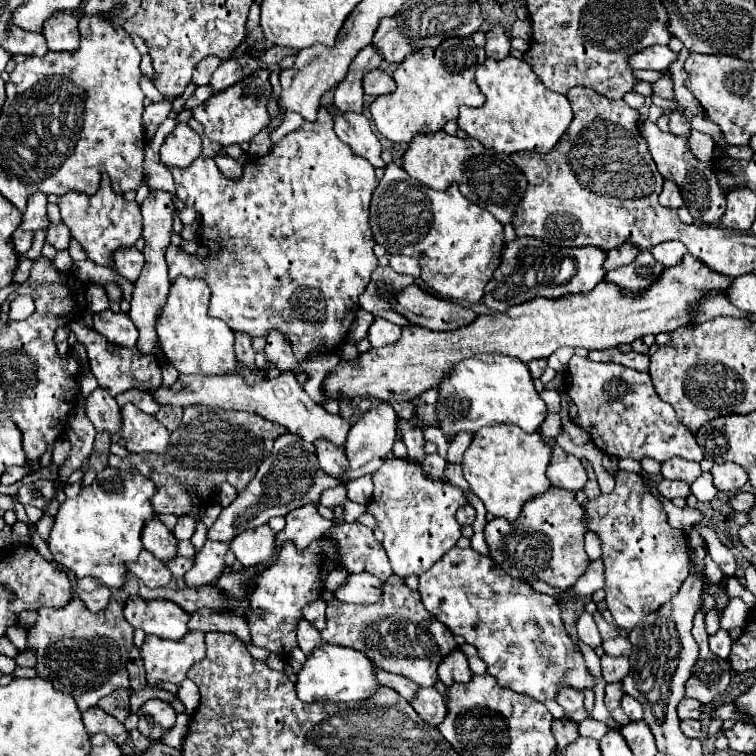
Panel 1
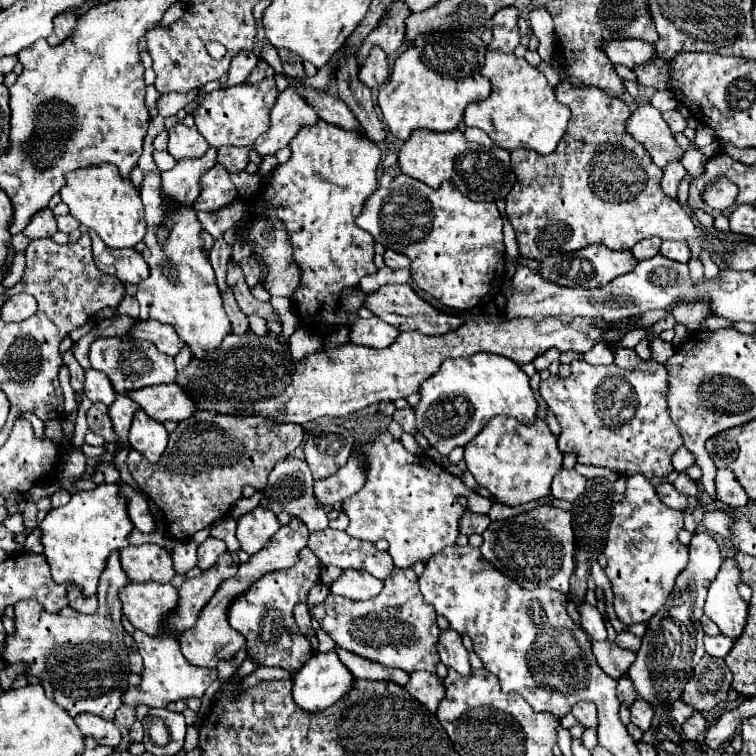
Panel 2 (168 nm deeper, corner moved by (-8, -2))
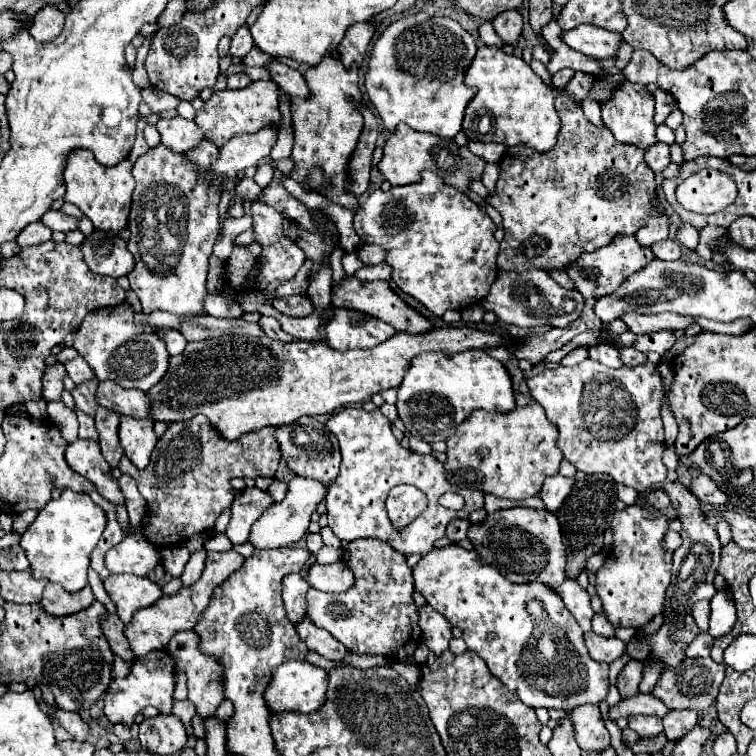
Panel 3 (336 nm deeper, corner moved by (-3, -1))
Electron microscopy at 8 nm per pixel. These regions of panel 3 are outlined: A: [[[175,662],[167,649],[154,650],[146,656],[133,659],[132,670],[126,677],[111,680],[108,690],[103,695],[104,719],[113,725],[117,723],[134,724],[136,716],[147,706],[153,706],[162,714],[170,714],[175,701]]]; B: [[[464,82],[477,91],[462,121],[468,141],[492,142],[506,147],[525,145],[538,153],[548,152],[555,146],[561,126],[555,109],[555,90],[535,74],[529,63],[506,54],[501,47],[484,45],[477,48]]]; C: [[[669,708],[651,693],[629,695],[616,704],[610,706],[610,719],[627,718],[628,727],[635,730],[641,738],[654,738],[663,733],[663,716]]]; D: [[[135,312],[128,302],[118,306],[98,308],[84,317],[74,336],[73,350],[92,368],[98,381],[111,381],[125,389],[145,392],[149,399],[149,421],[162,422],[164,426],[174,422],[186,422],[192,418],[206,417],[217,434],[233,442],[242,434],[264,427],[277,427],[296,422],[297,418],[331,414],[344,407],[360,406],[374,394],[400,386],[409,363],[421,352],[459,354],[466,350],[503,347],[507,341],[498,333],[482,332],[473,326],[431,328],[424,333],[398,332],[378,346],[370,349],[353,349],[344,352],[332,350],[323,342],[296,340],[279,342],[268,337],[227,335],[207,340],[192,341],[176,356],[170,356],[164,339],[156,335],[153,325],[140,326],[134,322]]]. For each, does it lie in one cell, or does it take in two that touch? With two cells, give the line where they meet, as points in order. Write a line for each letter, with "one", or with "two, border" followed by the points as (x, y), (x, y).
A: one
B: one
C: two, border (662, 718), (652, 714), (636, 714), (627, 719)
D: two, border (170, 356), (167, 369), (163, 375), (145, 393)

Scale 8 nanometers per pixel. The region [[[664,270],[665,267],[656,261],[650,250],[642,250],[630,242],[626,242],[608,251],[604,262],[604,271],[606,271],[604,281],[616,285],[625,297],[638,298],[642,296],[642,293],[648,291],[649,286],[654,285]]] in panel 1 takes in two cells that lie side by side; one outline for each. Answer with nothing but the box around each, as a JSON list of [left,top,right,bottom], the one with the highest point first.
[[604,242,642,271],[604,250,664,298]]

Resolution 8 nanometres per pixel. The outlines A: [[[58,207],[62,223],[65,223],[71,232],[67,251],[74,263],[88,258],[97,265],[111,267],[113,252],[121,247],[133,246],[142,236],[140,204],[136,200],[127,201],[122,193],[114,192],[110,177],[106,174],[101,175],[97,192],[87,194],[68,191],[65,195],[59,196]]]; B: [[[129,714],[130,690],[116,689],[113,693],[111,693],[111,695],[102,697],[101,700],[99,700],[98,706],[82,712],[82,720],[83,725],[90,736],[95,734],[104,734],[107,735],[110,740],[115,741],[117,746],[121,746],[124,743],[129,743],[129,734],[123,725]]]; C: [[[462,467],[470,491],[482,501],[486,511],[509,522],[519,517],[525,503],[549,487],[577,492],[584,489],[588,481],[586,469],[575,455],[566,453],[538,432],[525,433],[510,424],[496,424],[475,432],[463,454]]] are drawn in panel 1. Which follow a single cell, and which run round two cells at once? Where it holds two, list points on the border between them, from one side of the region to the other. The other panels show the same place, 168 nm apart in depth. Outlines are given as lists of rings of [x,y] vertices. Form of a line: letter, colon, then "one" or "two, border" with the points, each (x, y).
A: two, border (71, 237), (76, 240), (88, 257)
B: two, border (98, 706), (110, 714), (122, 723)
C: two, border (551, 443), (550, 459), (545, 472), (551, 486)

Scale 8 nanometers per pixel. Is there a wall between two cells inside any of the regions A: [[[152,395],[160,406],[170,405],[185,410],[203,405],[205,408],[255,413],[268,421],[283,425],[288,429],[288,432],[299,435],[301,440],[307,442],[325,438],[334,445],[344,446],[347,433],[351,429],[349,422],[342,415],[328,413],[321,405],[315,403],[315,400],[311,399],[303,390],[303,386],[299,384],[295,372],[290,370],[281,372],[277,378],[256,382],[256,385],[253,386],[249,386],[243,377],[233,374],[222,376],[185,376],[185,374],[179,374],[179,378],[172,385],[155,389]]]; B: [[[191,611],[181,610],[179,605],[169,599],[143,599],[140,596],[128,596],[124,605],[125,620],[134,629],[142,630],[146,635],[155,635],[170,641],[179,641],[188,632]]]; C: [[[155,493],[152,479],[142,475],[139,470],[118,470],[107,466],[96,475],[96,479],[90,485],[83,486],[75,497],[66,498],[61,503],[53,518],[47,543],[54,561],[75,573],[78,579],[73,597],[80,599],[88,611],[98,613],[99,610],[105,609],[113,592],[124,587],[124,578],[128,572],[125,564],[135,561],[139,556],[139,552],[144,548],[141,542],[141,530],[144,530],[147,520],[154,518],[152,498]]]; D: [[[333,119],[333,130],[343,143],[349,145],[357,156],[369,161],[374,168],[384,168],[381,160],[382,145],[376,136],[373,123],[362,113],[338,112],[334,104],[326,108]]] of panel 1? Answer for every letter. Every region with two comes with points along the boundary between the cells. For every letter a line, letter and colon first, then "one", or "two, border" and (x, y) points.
A: one
B: one
C: two, border (78, 578), (94, 578), (113, 591)
D: one

